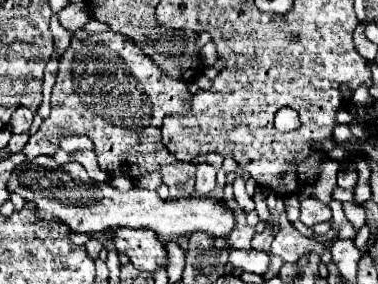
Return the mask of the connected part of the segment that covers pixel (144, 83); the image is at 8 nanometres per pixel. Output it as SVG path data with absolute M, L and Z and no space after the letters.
M79 30L71 46L65 50L65 54L59 58L59 72L57 80L53 86L53 96L51 96L51 114L47 120L43 120L41 128L37 134L33 134L23 148L23 154L31 162L37 156L53 156L59 150L61 138L65 136L89 136L93 142L93 152L97 154L99 168L105 170L107 174L121 176L129 174L131 180L139 180L143 174L159 170L165 166L161 172L163 184L169 186L169 198L179 200L179 198L189 198L195 192L195 166L193 164L183 164L173 158L173 154L165 148L161 140L161 126L163 118L173 112L187 112L191 106L191 92L185 82L169 78L149 56L141 52L133 40L117 34L117 32L85 32Z

